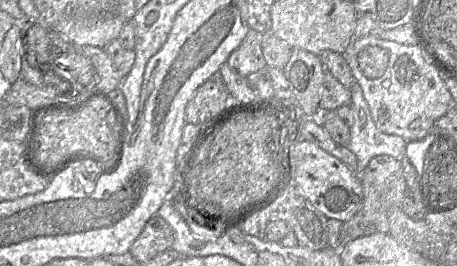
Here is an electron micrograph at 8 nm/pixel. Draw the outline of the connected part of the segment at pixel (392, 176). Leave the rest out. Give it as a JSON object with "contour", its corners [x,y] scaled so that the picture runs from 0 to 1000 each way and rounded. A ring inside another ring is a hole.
{"contour":[[[847,583],[814,594],[788,654],[788,684],[794,703],[792,778],[766,827],[751,835],[744,868],[748,925],[794,887],[851,876],[849,793],[853,782],[880,782],[888,737],[891,699],[877,609]]]}

